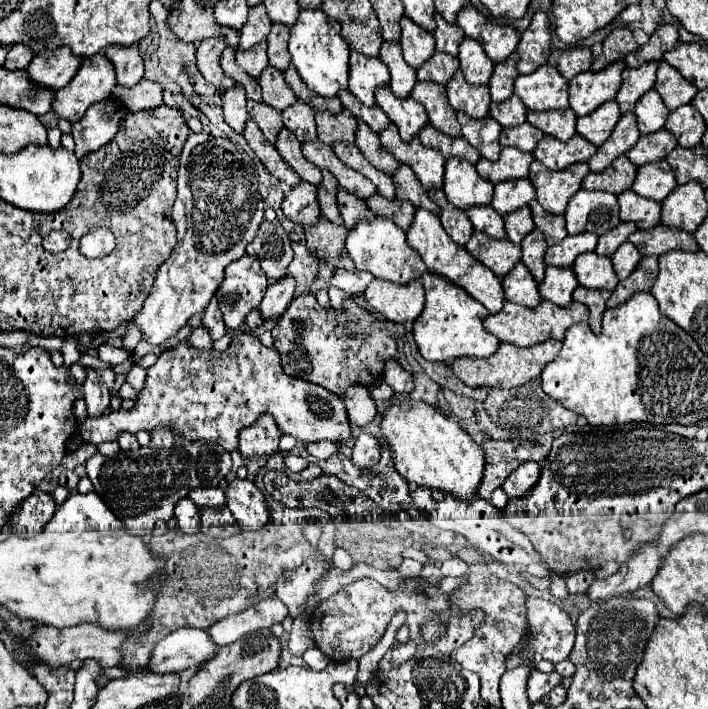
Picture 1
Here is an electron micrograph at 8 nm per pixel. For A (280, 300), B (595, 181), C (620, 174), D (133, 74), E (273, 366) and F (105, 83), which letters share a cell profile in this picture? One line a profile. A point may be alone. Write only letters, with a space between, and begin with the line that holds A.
A
B C
D
E
F

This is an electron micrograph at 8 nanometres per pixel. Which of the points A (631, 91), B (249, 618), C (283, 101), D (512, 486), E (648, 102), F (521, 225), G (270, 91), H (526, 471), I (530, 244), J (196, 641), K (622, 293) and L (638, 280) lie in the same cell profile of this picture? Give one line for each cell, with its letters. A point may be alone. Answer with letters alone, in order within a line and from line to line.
A
B
C G
D H
E
F
I
J
K L

